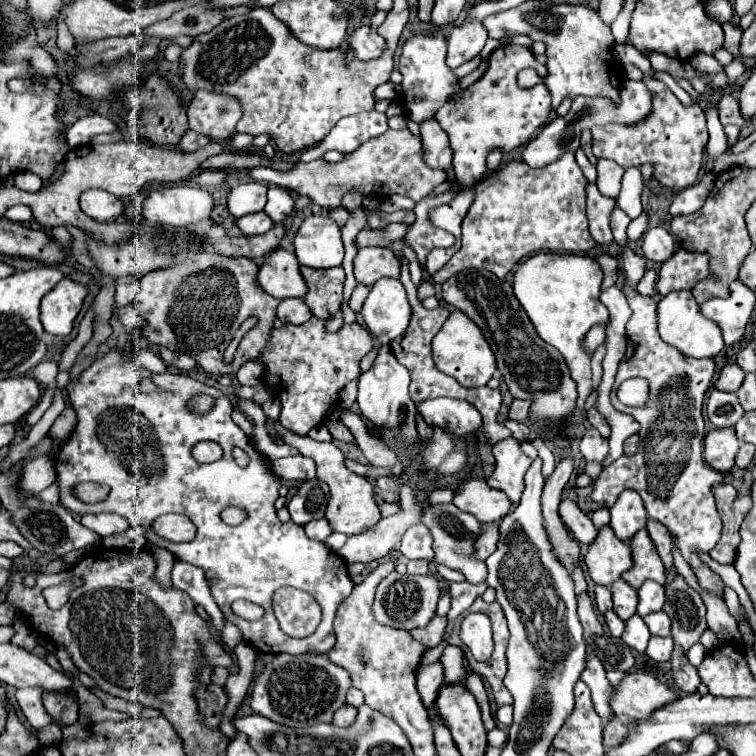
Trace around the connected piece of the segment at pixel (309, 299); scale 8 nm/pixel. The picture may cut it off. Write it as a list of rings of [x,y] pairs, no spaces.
[[[301,267],[301,275],[307,283],[307,295],[303,301],[311,309],[311,313],[319,319],[327,315],[335,315],[343,301],[343,281],[345,273],[341,267],[331,269],[311,269]]]

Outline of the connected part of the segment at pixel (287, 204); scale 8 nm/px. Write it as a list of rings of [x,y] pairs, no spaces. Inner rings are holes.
[[[269,187],[265,213],[273,219],[273,223],[275,225],[283,223],[289,215],[293,215],[293,211],[295,211],[295,203],[289,191],[283,191],[283,187]]]

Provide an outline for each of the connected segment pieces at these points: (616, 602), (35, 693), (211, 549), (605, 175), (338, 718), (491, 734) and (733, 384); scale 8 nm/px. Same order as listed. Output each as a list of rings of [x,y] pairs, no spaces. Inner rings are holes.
[[[619,579],[611,585],[611,593],[613,593],[613,611],[623,621],[627,621],[637,609],[637,591],[623,579]]]
[[[23,687],[23,689],[17,689],[17,695],[15,695],[21,713],[31,723],[33,729],[42,729],[53,721],[53,717],[43,707],[41,695],[43,695],[41,687]]]
[[[113,347],[107,353],[99,355],[91,367],[87,367],[75,381],[69,381],[65,387],[67,399],[73,405],[73,409],[77,411],[77,427],[75,431],[69,435],[69,439],[63,443],[63,447],[59,447],[57,455],[55,455],[55,473],[57,473],[57,485],[59,485],[59,503],[69,509],[71,513],[117,513],[125,519],[129,519],[131,525],[139,525],[145,529],[147,541],[165,547],[167,551],[171,551],[175,557],[193,563],[197,567],[201,567],[205,571],[207,579],[213,579],[211,583],[211,595],[217,601],[219,609],[223,611],[227,621],[233,621],[241,633],[243,639],[255,647],[261,653],[269,653],[269,655],[279,655],[279,653],[289,653],[289,655],[299,655],[299,653],[327,653],[331,651],[331,647],[335,645],[335,633],[333,633],[333,619],[335,619],[335,611],[337,611],[337,603],[343,601],[345,597],[349,597],[351,589],[351,579],[347,573],[347,565],[345,561],[333,553],[325,543],[307,539],[303,527],[295,525],[293,521],[289,523],[281,523],[277,519],[275,513],[275,499],[279,497],[277,489],[281,485],[281,479],[277,475],[273,475],[267,469],[265,459],[261,459],[261,455],[249,445],[245,433],[241,431],[239,425],[235,425],[235,421],[231,419],[233,413],[233,405],[231,399],[221,393],[215,387],[209,387],[205,383],[199,383],[197,379],[189,377],[189,375],[175,375],[175,373],[163,373],[163,375],[153,375],[147,369],[143,369],[141,365],[137,365],[131,359],[125,359],[125,353],[129,353],[129,349],[125,347]],[[151,377],[153,383],[157,387],[163,387],[165,393],[149,393],[143,395],[139,391],[139,383],[141,379]],[[195,395],[211,395],[215,399],[213,407],[209,409],[209,413],[205,415],[195,415],[189,409],[189,401]],[[199,441],[219,441],[223,443],[223,457],[211,465],[201,465],[193,459],[191,449],[195,443]],[[233,447],[241,447],[247,455],[249,455],[249,465],[243,469],[237,465],[235,457],[233,457]],[[83,481],[93,481],[93,483],[105,483],[111,487],[109,495],[105,501],[95,503],[95,505],[87,505],[81,503],[79,499],[75,499],[71,495],[73,485],[83,483]],[[225,507],[243,507],[247,511],[247,521],[243,521],[237,527],[225,525],[221,521],[221,511]],[[165,513],[179,513],[185,515],[193,521],[193,525],[197,527],[197,537],[189,543],[173,543],[167,541],[163,537],[159,537],[153,529],[151,523]],[[279,587],[297,587],[303,591],[309,591],[317,603],[323,609],[323,619],[317,627],[317,631],[305,639],[295,639],[289,637],[281,631],[273,609],[271,609],[271,595],[275,589]],[[245,589],[249,593],[253,593],[253,597],[245,597]],[[237,599],[247,599],[253,601],[257,605],[261,605],[265,609],[265,615],[259,621],[245,621],[241,617],[237,617],[231,611],[231,603]]]
[[[599,161],[597,163],[597,187],[607,197],[619,195],[619,183],[623,177],[623,167],[613,161]]]
[[[345,703],[343,707],[339,707],[339,709],[335,711],[333,723],[335,723],[337,727],[349,727],[349,725],[353,723],[355,715],[357,715],[357,709],[355,709],[353,705],[347,705],[347,703]]]
[[[497,727],[487,733],[488,745],[493,747],[503,747],[506,738],[507,734]]]
[[[729,363],[729,365],[725,365],[721,369],[719,379],[715,381],[715,389],[719,389],[719,391],[731,391],[733,393],[733,391],[737,391],[741,387],[743,377],[745,377],[745,371],[739,365]]]

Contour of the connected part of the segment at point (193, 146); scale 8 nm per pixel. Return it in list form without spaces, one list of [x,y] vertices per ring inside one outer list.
[[[188,130],[183,135],[178,145],[182,151],[194,152],[200,147],[200,145],[202,147],[210,142],[212,141],[208,137],[199,135],[195,133],[194,131]]]

